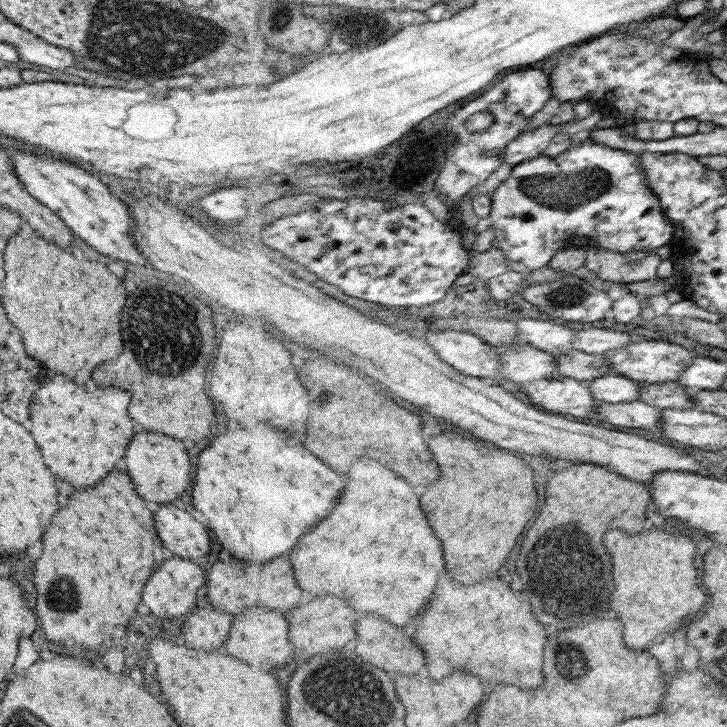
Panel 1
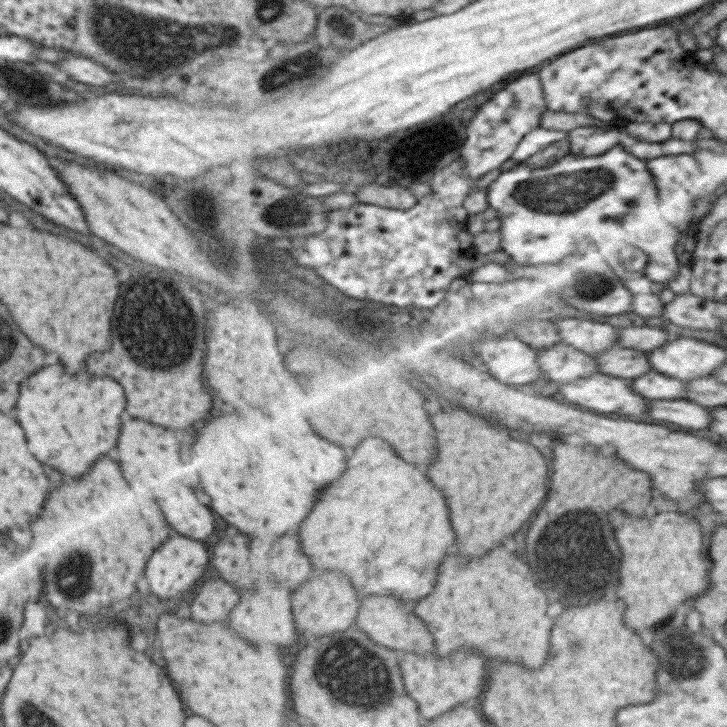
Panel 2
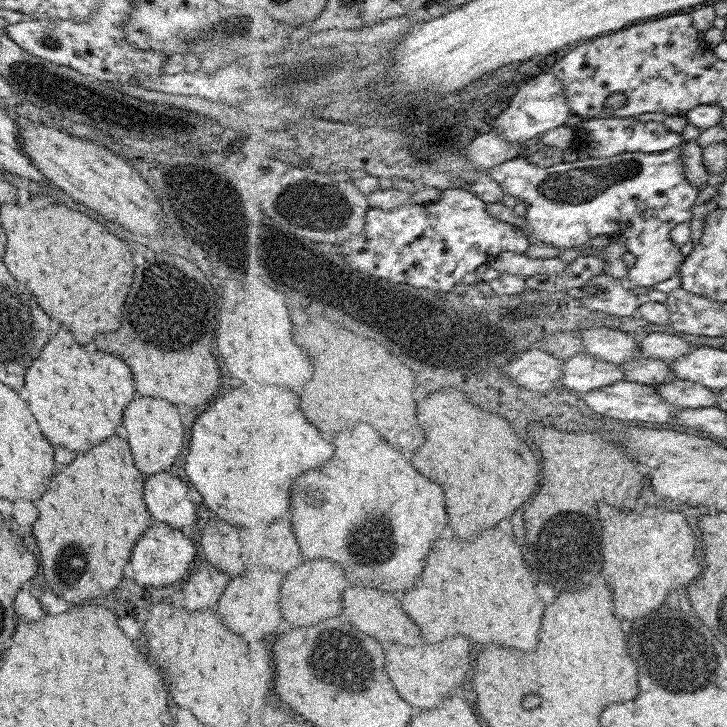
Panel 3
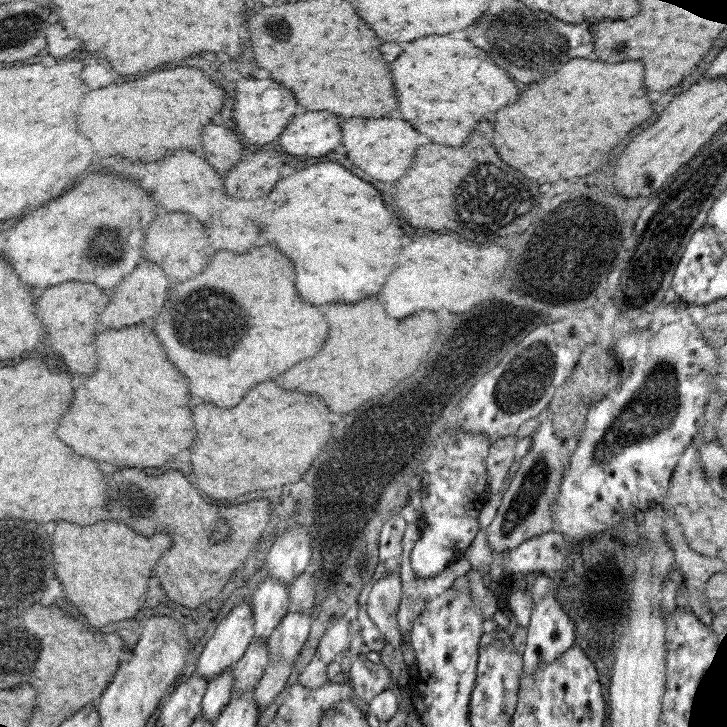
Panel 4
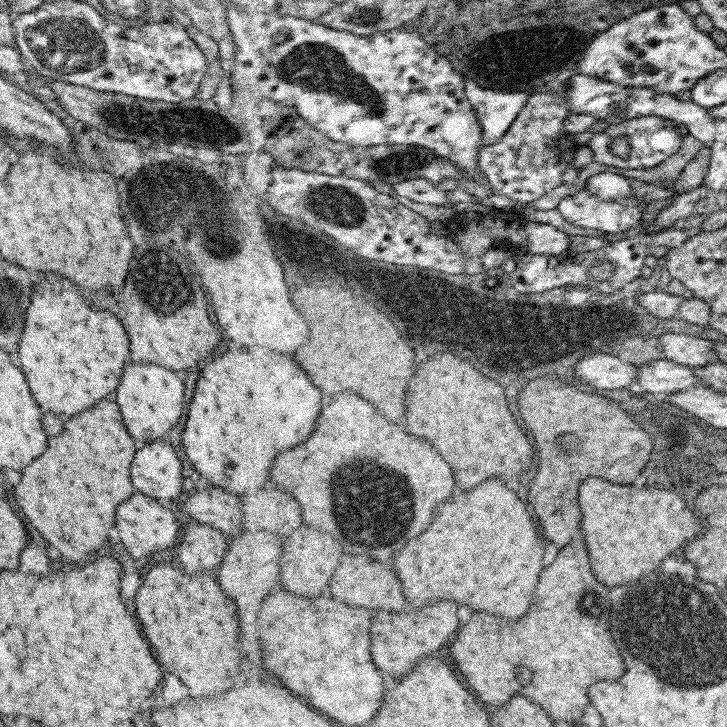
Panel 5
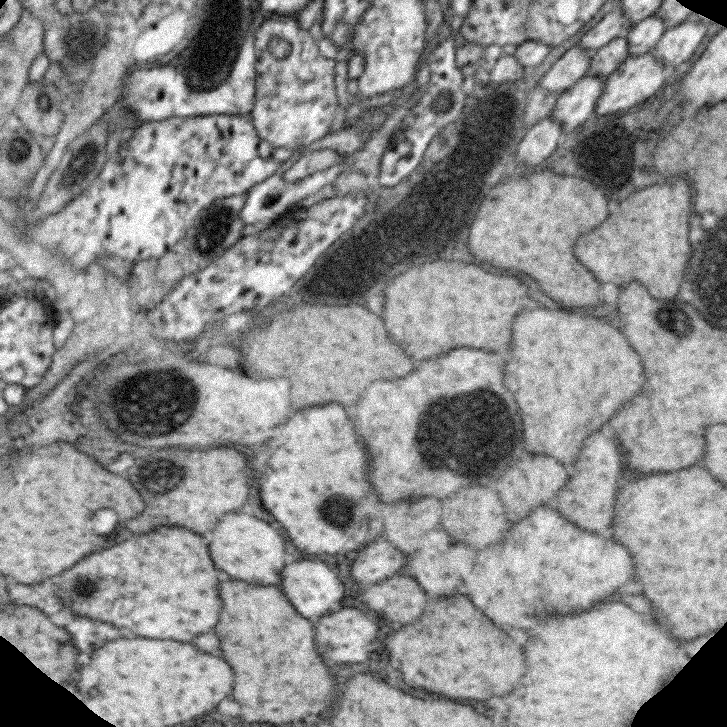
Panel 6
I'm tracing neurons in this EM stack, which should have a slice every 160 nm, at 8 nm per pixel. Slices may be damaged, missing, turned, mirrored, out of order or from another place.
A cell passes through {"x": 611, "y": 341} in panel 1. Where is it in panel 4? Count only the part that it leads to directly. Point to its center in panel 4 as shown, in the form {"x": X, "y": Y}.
{"x": 275, "y": 676}

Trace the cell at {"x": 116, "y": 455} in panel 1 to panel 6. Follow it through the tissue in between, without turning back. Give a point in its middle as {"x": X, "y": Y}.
{"x": 164, "y": 586}

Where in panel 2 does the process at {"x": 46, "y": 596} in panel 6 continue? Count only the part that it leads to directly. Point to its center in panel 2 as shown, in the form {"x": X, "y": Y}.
{"x": 1, "y": 353}

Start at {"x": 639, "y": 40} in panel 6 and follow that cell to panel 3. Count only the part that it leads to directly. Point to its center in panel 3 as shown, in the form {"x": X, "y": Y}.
{"x": 684, "y": 393}

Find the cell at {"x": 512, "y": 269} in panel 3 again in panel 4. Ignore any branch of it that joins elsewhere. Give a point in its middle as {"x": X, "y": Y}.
{"x": 384, "y": 597}

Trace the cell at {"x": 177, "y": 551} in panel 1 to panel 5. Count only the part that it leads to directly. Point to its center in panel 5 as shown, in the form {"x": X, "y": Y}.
{"x": 156, "y": 472}

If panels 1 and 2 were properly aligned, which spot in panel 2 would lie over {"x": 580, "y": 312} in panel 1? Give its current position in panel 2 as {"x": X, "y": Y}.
{"x": 589, "y": 307}

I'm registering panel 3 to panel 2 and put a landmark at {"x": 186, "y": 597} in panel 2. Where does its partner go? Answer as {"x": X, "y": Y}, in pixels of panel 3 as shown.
{"x": 177, "y": 602}

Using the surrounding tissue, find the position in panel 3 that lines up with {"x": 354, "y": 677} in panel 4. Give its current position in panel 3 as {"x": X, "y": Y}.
{"x": 663, "y": 272}

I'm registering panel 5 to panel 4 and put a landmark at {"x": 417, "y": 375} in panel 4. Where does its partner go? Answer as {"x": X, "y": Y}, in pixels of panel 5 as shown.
{"x": 357, "y": 309}

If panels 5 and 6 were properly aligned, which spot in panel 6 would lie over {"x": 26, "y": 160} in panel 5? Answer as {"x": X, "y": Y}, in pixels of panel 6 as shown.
{"x": 0, "y": 514}

